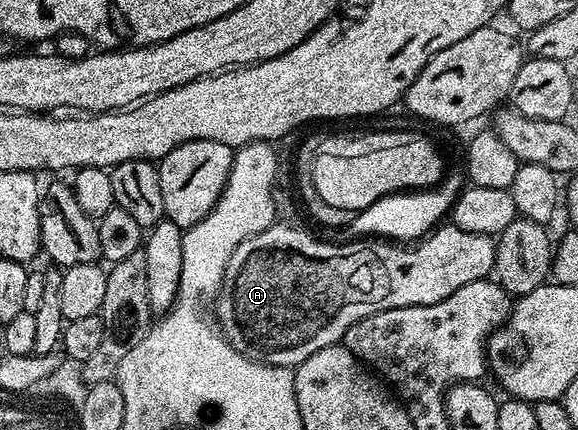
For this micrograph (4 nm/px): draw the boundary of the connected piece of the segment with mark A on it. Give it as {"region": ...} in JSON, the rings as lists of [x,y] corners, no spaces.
{"region":[[[275,225],[245,239],[235,249],[222,274],[222,288],[213,300],[217,326],[226,340],[244,357],[273,367],[297,368],[312,353],[341,344],[346,331],[356,321],[397,307],[432,305],[452,297],[460,285],[480,281],[491,274],[488,239],[453,225],[431,230],[419,247],[395,245],[390,241],[351,241],[346,244],[322,243],[310,231]]]}

